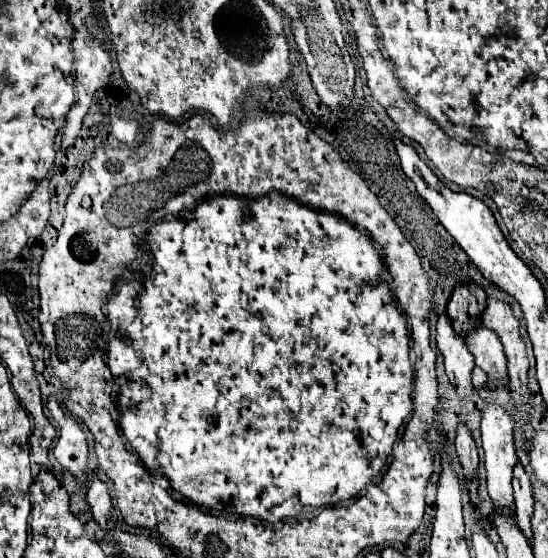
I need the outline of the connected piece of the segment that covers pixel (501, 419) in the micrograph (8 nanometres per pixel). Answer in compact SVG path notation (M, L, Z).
M489 404L483 412L481 434L483 434L483 450L485 450L487 490L489 490L489 496L493 500L493 506L501 514L515 516L511 478L513 478L513 468L517 466L517 456L515 456L515 448L513 448L513 420L511 420L511 416L499 404Z

